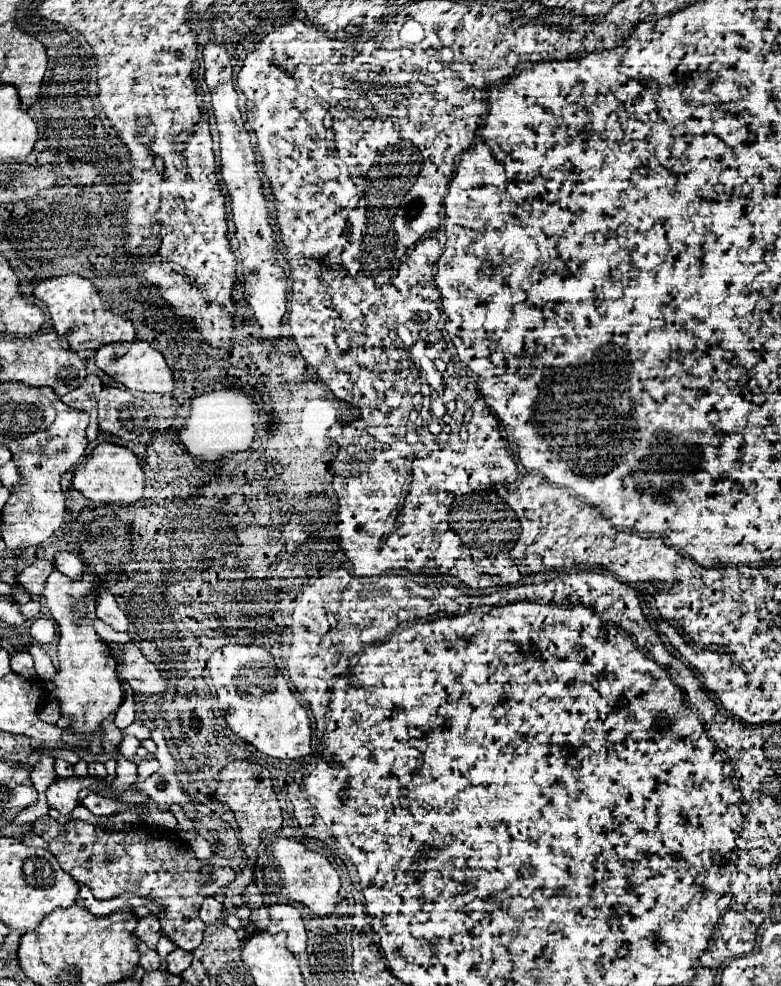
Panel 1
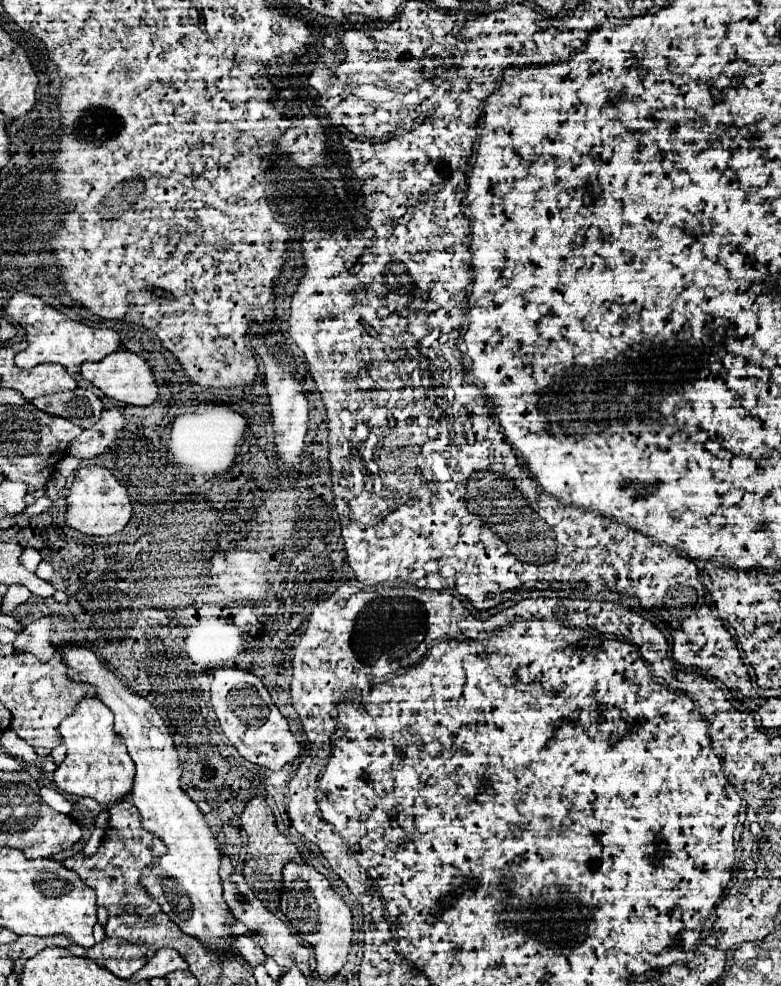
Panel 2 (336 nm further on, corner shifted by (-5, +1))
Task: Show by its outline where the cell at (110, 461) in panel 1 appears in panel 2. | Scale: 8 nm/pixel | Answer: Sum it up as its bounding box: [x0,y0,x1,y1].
[66,465,132,535]

